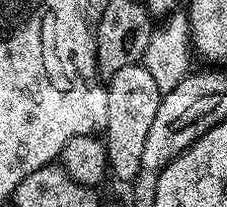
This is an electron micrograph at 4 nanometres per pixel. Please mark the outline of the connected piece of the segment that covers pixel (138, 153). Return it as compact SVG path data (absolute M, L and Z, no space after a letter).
M141 62L119 70L107 81L107 87L107 122L103 139L109 155L109 172L112 179L114 176L117 180L132 182L139 174L139 166L143 166L143 145L163 94Z

